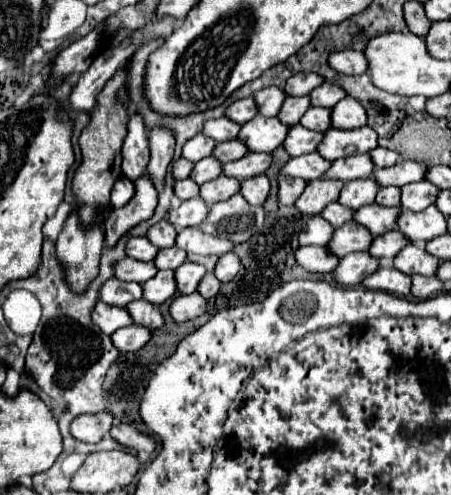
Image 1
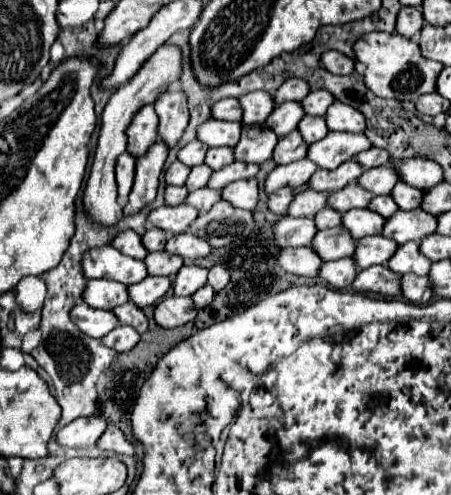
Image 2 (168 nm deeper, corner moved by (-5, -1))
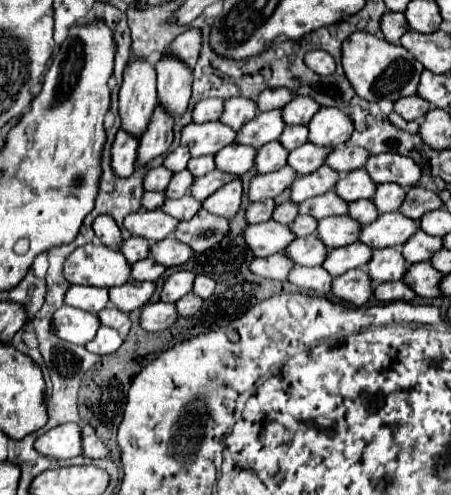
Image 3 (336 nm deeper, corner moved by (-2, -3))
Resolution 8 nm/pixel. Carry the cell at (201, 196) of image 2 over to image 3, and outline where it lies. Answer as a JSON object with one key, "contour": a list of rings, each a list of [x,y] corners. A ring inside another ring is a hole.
{"contour":[[[184,195],[180,199],[168,199],[162,205],[162,211],[172,215],[178,221],[184,221],[184,219],[192,219],[200,207],[202,207],[200,201],[196,201],[192,195]]]}

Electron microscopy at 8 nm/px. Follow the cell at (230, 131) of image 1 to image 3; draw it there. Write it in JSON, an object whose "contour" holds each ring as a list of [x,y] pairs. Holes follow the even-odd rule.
{"contour":[[[210,121],[210,123],[188,123],[182,129],[180,145],[190,149],[192,157],[200,155],[214,155],[222,147],[230,145],[236,137],[236,131],[228,129],[228,125],[220,121]]]}

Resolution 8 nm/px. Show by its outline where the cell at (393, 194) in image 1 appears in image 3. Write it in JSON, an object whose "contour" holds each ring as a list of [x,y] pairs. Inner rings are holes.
{"contour":[[[360,199],[348,203],[348,217],[358,221],[360,225],[370,225],[378,217],[378,211],[370,199]]]}

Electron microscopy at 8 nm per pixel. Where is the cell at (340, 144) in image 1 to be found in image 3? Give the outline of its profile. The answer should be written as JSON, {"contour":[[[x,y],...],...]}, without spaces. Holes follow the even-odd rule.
{"contour":[[[312,143],[300,145],[300,149],[292,149],[288,155],[288,165],[296,171],[296,175],[308,175],[324,165],[324,157],[330,153],[330,147],[318,147]]]}

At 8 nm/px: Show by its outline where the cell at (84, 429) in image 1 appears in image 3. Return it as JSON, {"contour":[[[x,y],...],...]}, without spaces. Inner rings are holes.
{"contour":[[[64,423],[60,427],[54,427],[36,439],[34,449],[54,459],[72,459],[82,453],[80,427],[76,423]]]}

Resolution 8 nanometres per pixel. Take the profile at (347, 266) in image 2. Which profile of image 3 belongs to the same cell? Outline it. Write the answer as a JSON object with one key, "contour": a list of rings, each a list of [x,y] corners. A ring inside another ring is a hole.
{"contour":[[[294,267],[292,273],[288,273],[286,281],[316,295],[328,295],[332,275],[324,273],[324,267]]]}

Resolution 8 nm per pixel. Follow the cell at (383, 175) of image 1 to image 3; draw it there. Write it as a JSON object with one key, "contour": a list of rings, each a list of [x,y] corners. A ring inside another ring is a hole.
{"contour":[[[356,169],[352,173],[344,173],[340,177],[340,181],[334,185],[334,191],[344,201],[372,199],[372,195],[376,191],[376,183],[370,181],[370,177],[364,169]]]}

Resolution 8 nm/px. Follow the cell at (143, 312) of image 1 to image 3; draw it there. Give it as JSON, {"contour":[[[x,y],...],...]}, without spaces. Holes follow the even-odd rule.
{"contour":[[[104,307],[100,313],[98,313],[98,319],[100,319],[100,323],[102,325],[106,325],[106,327],[112,327],[112,329],[116,329],[122,337],[126,337],[128,335],[128,331],[130,331],[130,317],[126,315],[126,313],[122,313],[122,311],[118,311],[116,307]]]}

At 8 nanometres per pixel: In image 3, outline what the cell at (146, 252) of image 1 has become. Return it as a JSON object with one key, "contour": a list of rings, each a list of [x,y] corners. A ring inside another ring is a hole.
{"contour":[[[98,215],[92,223],[92,229],[94,229],[94,233],[102,245],[120,247],[120,243],[122,243],[120,227],[116,225],[116,221],[110,215]]]}

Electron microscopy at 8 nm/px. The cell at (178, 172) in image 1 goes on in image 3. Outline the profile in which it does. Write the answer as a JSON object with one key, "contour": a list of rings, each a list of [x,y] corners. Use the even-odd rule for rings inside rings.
{"contour":[[[160,165],[156,169],[148,169],[142,185],[144,185],[144,191],[164,191],[170,179],[172,179],[172,173]]]}

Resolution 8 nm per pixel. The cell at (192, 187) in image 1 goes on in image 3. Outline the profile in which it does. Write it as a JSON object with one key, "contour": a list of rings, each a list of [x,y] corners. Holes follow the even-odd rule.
{"contour":[[[144,193],[142,207],[144,209],[160,209],[164,203],[164,193]]]}

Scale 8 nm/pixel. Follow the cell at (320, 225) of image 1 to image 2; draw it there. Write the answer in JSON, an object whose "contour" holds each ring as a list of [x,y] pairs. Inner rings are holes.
{"contour":[[[285,215],[277,225],[275,225],[275,241],[281,249],[285,247],[301,247],[301,245],[311,245],[311,239],[317,235],[317,227],[313,219],[295,219]]]}

